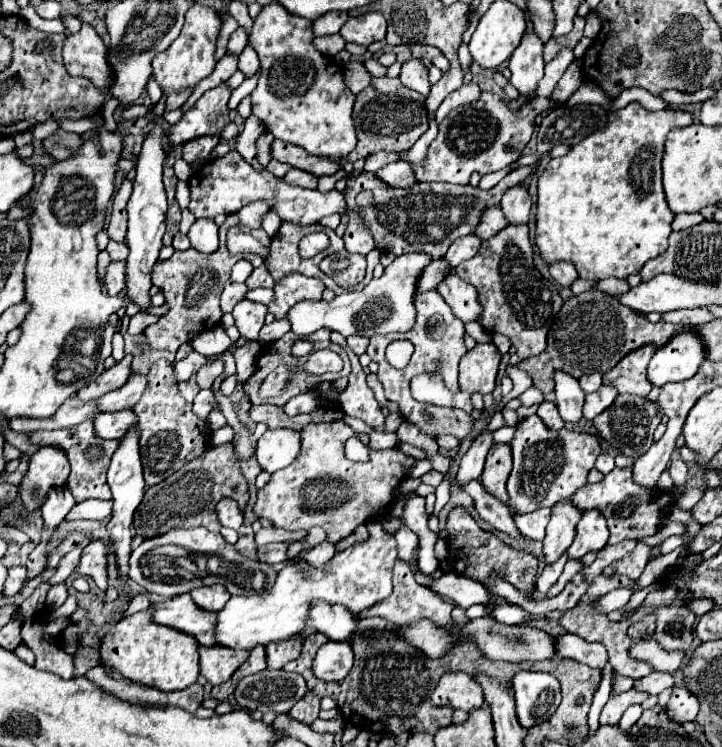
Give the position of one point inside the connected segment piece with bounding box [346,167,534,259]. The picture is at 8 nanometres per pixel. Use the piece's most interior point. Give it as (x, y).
(429, 217)

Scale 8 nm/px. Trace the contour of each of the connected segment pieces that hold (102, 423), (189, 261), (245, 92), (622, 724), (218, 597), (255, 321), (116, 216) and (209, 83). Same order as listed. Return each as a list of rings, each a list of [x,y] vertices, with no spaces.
[[[130,409],[116,413],[98,413],[94,417],[94,433],[100,439],[120,439],[134,423],[136,415]]]
[[[224,227],[220,233],[220,239],[222,239],[220,249],[210,255],[204,255],[194,249],[186,249],[186,251],[176,251],[168,261],[156,263],[152,281],[154,281],[154,285],[162,287],[162,293],[166,297],[166,303],[170,305],[170,311],[158,323],[144,329],[146,343],[152,349],[166,349],[166,351],[176,353],[182,343],[190,341],[198,333],[212,329],[220,323],[220,319],[222,319],[220,293],[222,293],[226,281],[230,279],[232,265],[240,259],[240,257],[232,257],[228,253]]]
[[[258,73],[254,75],[254,77],[250,77],[250,79],[246,79],[236,91],[232,91],[232,97],[230,97],[230,101],[228,101],[228,109],[236,109],[238,105],[240,105],[240,101],[244,99],[244,97],[248,97],[252,91],[254,91],[254,87],[256,87],[256,81],[258,81]]]
[[[634,704],[628,707],[621,717],[618,727],[622,730],[627,730],[632,725],[636,724],[643,713],[643,708],[640,704]]]
[[[210,585],[210,587],[198,587],[190,591],[194,603],[202,607],[204,611],[220,611],[226,601],[230,599],[230,593],[222,585]]]
[[[246,299],[240,301],[232,311],[232,315],[236,319],[236,327],[242,333],[242,337],[246,337],[248,341],[258,341],[262,347],[264,347],[264,343],[258,339],[258,333],[260,333],[262,325],[264,325],[266,313],[268,313],[266,305],[246,301]]]
[[[126,179],[112,201],[112,217],[110,217],[110,225],[108,225],[108,235],[116,243],[124,243],[124,239],[126,239],[126,221],[128,221],[126,203],[130,199],[130,193],[132,193],[132,183]]]
[[[225,54],[224,57],[217,62],[214,71],[208,77],[200,81],[186,103],[182,105],[181,110],[183,113],[188,111],[204,92],[227,81],[238,70],[238,57],[238,55]]]

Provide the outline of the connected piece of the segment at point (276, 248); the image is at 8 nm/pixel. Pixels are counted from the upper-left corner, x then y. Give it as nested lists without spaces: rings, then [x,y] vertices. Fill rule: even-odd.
[[[282,223],[280,229],[278,229],[278,233],[272,237],[272,253],[270,253],[270,259],[268,259],[270,273],[272,273],[274,279],[280,279],[282,275],[292,273],[292,271],[302,273],[306,277],[316,277],[316,279],[324,281],[324,285],[328,289],[332,289],[336,295],[340,295],[344,292],[344,289],[338,287],[328,275],[324,275],[320,271],[318,263],[324,257],[332,253],[338,253],[342,249],[344,249],[342,238],[336,235],[334,230],[322,226],[320,223],[314,223],[310,227],[298,227],[296,223]],[[318,231],[328,235],[330,245],[320,255],[314,255],[312,259],[300,259],[300,255],[298,255],[298,243],[300,243],[300,239],[305,235]]]

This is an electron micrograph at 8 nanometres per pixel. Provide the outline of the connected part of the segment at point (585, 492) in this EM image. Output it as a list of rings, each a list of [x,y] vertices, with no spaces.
[[[616,467],[600,483],[596,483],[596,485],[588,483],[586,487],[578,489],[572,503],[582,513],[590,511],[590,509],[598,509],[608,519],[612,543],[620,543],[624,539],[640,539],[640,537],[654,535],[658,529],[658,523],[668,513],[668,505],[672,503],[672,497],[666,493],[660,493],[650,501],[650,495],[640,485],[636,485],[632,481],[632,469],[618,469]]]

